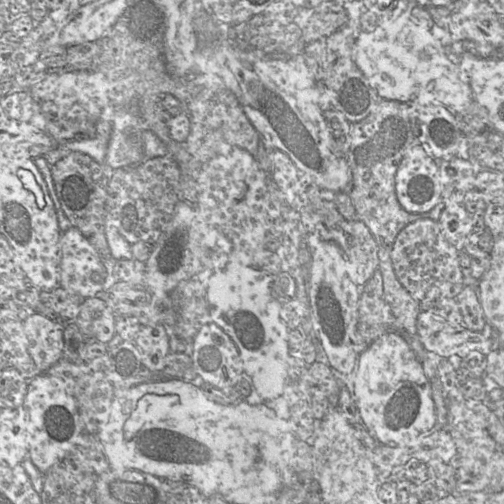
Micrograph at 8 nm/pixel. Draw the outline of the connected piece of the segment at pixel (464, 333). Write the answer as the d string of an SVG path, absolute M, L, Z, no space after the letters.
M421 311L417 318L417 334L427 351L438 357L446 357L446 359L462 358L465 360L466 356L471 352L480 352L487 356L495 348L495 340L488 334L488 326L486 332L476 332L466 328L464 325L451 325L435 316L433 313L426 311Z

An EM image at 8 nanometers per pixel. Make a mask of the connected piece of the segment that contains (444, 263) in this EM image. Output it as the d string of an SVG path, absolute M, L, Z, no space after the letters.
M419 219L403 228L393 246L392 262L398 280L418 302L456 298L465 286L459 251L447 241L439 221Z

